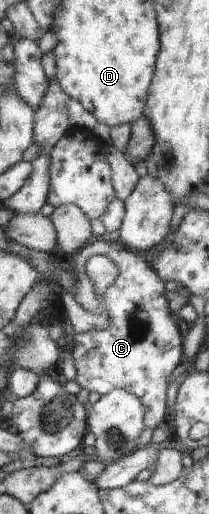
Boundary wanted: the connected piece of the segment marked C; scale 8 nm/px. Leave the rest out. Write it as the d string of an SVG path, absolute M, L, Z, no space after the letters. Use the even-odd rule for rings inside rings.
M96 240L78 252L73 277L76 303L87 312L103 307L109 319L107 328L73 333L75 382L89 393L104 395L123 389L134 394L144 410L144 427L154 431L165 423L169 377L183 362L183 340L174 306L164 297L164 282L153 270L149 256L127 250L120 242L106 240ZM93 255L106 256L118 270L115 282L100 296L95 292L85 268Z

